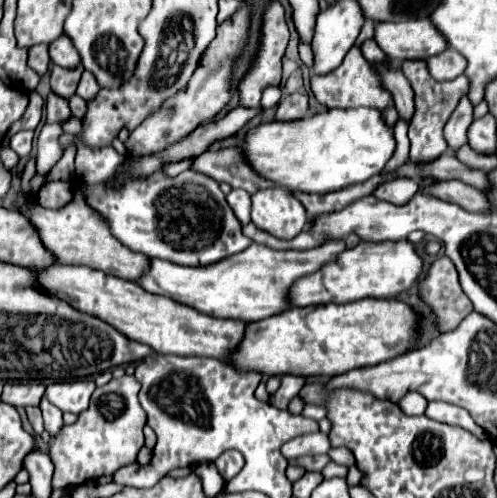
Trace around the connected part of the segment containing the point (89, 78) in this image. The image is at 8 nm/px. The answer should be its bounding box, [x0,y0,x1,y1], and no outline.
[76,70,100,100]

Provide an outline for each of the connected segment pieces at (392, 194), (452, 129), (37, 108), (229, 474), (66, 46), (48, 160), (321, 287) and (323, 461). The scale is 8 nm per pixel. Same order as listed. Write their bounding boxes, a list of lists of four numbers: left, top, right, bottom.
[[372,178,418,204],[444,96,474,150],[8,92,44,138],[214,450,244,482],[48,34,80,68],[36,124,62,176],[290,240,424,306],[288,454,330,471]]

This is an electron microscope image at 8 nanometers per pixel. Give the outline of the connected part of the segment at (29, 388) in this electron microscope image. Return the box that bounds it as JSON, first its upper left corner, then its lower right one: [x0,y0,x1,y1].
[2,381,44,406]

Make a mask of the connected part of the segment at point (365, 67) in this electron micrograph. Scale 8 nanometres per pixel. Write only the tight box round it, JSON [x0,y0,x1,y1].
[312,46,394,110]

